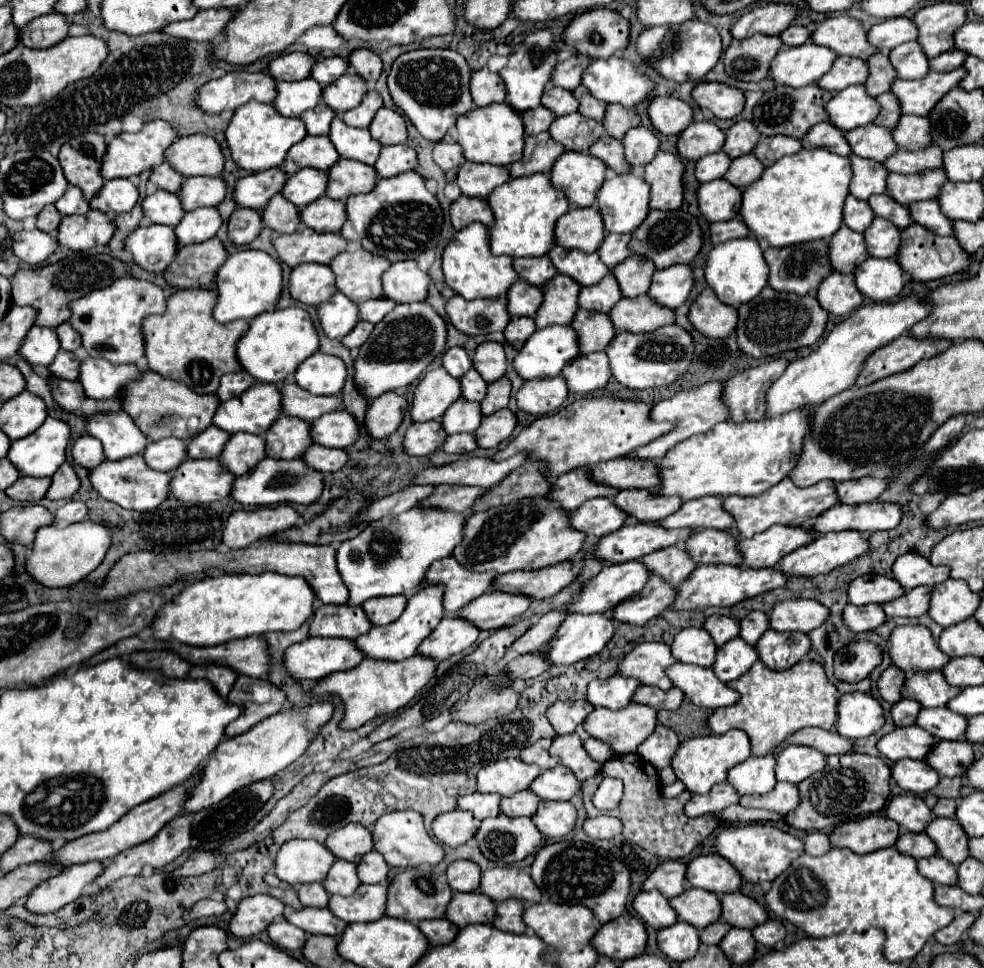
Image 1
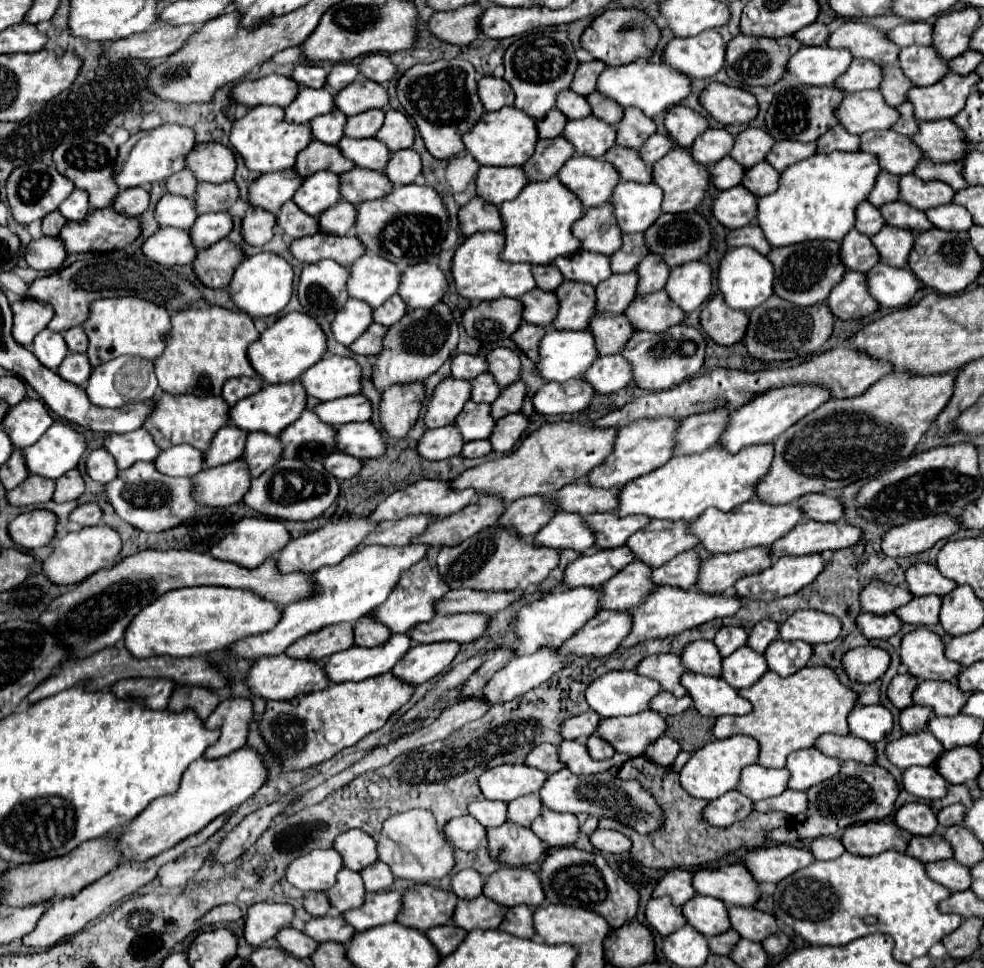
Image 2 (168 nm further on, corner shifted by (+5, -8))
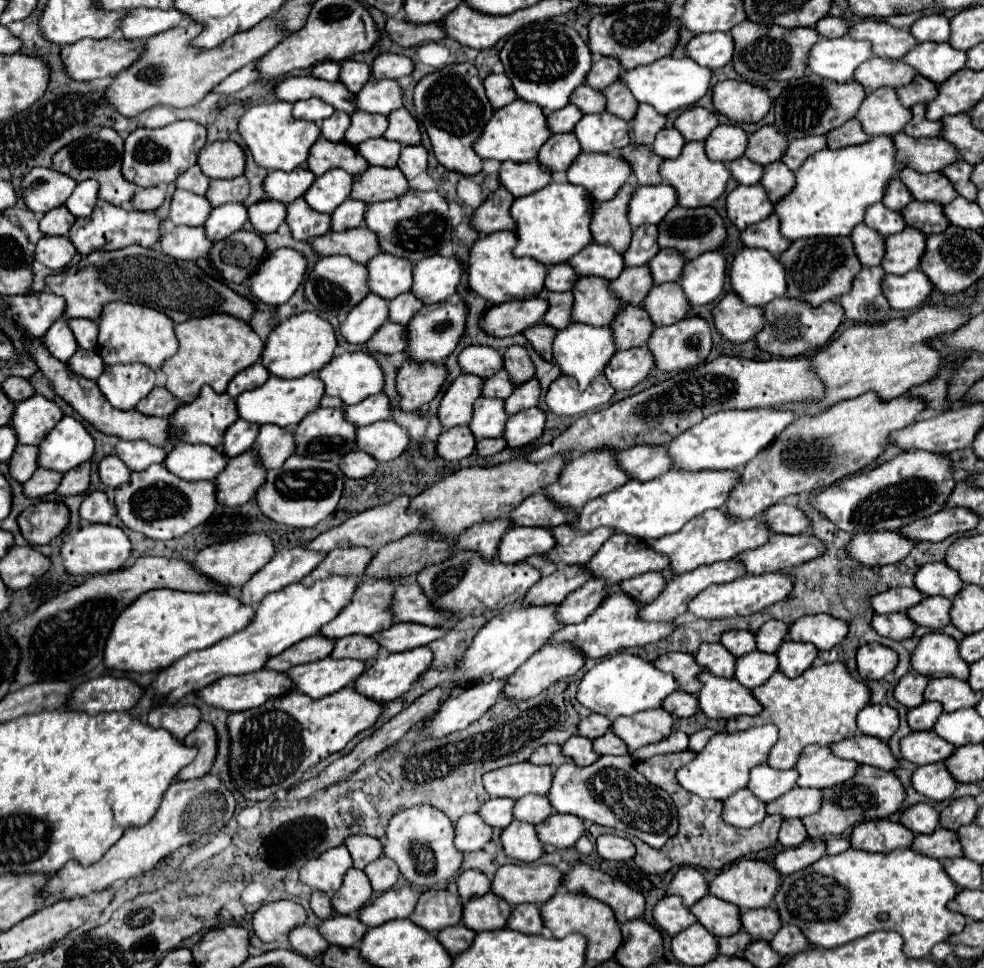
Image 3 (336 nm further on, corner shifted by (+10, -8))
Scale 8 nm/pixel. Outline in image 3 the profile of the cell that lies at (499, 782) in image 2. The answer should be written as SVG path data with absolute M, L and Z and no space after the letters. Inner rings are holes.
M530 762L510 764L486 772L482 776L482 782L492 798L518 800L524 794L546 796L552 784L552 770L550 766L534 766Z

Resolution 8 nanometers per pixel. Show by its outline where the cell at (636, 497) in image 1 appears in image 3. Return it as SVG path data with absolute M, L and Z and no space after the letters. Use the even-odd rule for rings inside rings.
M562 524L558 528L552 528L552 534L556 538L556 548L548 552L548 558L552 562L586 564L586 560L590 560L598 552L598 548L616 532L612 528L580 532L574 524Z

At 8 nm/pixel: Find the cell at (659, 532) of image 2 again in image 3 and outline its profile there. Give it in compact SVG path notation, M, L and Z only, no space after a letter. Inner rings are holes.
M614 534L586 564L594 578L604 578L608 586L648 570L664 570L670 564L668 556L658 554L638 538Z

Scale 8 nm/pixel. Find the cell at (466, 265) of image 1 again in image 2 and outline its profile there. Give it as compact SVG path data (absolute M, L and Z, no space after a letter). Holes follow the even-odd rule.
M479 232L469 238L457 248L451 272L457 284L457 292L471 302L485 302L485 300L497 300L503 296L491 298L491 294L513 294L509 298L521 298L525 292L533 290L535 278L531 274L531 264L511 264L501 260L499 252L503 252L503 234L501 232Z

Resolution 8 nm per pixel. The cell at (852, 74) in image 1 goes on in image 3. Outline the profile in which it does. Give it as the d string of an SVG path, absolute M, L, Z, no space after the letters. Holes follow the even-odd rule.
M874 56L856 68L854 80L858 84L862 84L866 92L870 92L870 90L878 90L882 86L898 88L902 84L908 84L914 74L916 74L914 68L910 68L902 60Z

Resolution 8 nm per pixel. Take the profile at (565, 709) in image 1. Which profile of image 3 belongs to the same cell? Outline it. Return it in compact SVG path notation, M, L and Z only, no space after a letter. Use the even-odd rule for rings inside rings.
M590 714L588 718L584 718L580 724L578 724L578 736L584 736L584 738L598 738L602 734L606 734L610 728L610 720L602 714Z

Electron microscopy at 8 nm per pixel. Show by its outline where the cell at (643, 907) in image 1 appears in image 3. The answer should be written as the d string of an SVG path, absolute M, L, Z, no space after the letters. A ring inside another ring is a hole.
M664 896L664 898L654 906L652 916L654 916L656 926L658 926L662 932L670 934L670 936L674 936L674 934L682 932L684 928L696 924L694 914L692 914L688 908L684 908L680 896Z

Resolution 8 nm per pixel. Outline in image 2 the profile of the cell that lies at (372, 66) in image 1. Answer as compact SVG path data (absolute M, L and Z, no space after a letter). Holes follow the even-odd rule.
M369 54L369 56L365 56L361 60L361 64L359 64L359 70L361 70L361 74L365 78L369 78L373 82L379 82L379 84L389 82L391 78L395 78L399 74L397 66L385 54Z

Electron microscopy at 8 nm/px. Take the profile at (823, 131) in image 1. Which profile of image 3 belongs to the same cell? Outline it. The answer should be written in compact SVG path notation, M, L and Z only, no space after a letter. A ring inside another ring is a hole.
M852 118L846 124L842 124L840 128L834 128L834 132L828 132L826 140L828 140L828 148L834 150L834 148L854 146L854 144L864 144L870 140L870 136L864 134L858 120Z

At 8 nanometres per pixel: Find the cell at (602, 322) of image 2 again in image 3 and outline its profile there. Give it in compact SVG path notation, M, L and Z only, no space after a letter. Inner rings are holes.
M624 306L610 324L614 334L616 350L628 350L636 346L646 346L646 340L652 332L652 322L640 306Z

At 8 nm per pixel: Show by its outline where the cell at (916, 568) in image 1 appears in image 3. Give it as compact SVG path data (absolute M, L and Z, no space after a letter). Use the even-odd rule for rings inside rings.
M932 562L924 564L916 576L914 576L914 586L924 594L924 596L946 596L952 598L962 590L962 580L956 570L948 568L944 562Z

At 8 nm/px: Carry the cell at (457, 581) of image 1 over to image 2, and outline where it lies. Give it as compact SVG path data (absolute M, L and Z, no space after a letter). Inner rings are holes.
M439 550L427 552L427 556L419 560L419 564L413 564L407 572L403 572L403 576L399 578L399 584L395 586L395 592L391 592L391 596L379 608L375 608L375 612L369 612L369 616L375 618L377 622L383 622L383 626L387 626L393 634L399 634L399 632L405 634L415 624L431 620L435 616L433 602L439 600L445 592L449 592L449 586L443 582L443 578L437 572L437 564L435 564L437 552Z

